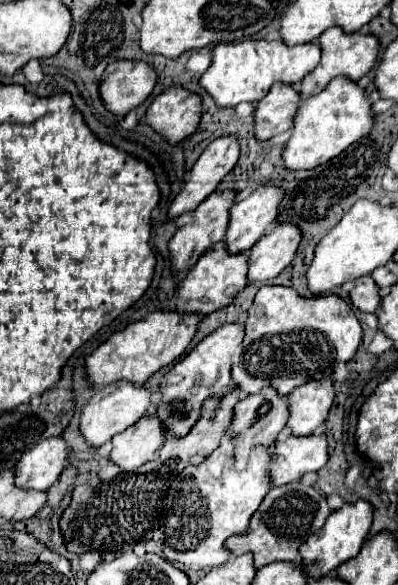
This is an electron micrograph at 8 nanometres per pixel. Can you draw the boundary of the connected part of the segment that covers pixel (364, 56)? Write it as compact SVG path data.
M331 27L327 29L321 37L319 37L319 45L321 45L321 63L315 67L315 71L311 71L299 85L299 91L303 95L303 99L309 99L317 93L321 93L327 83L339 75L347 75L353 81L359 81L363 75L367 75L373 65L377 63L377 55L379 55L379 39L371 33L345 33L341 27Z

